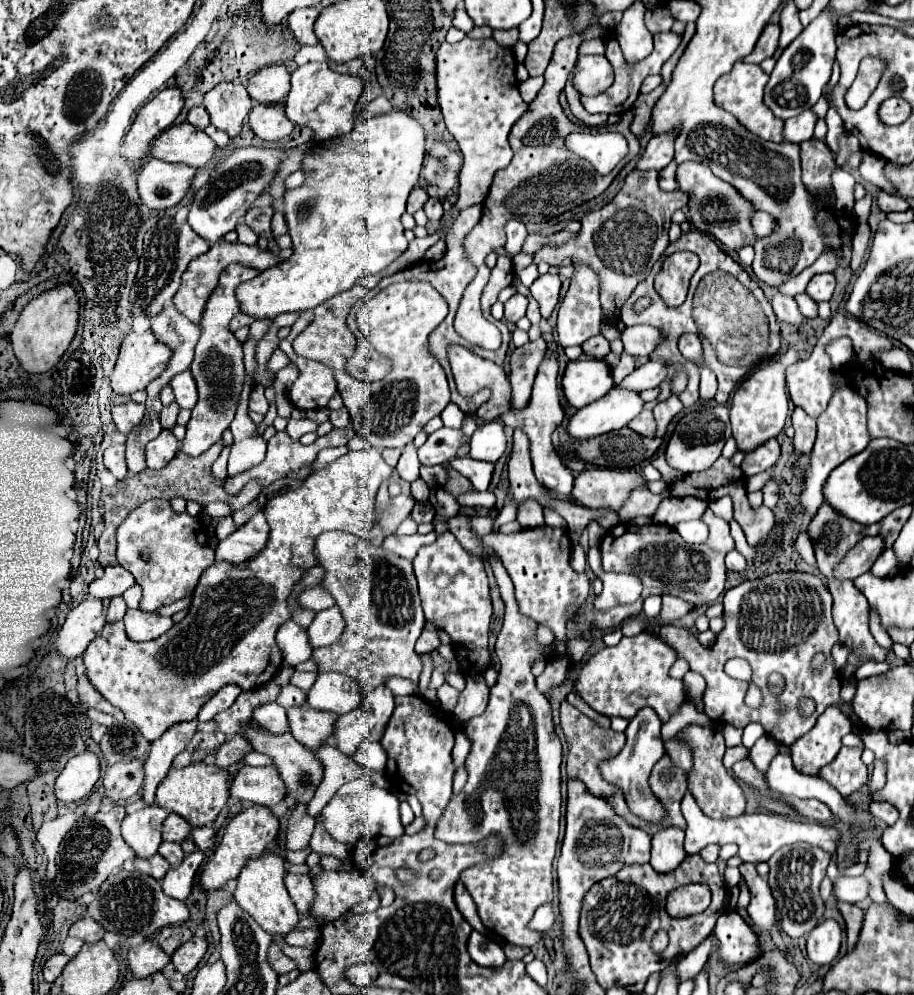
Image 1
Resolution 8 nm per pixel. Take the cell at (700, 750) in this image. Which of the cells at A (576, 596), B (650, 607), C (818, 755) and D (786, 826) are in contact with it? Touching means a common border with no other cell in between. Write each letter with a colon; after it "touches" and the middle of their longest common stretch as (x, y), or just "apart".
A: apart
B: apart
C: apart
D: touches (708, 814)

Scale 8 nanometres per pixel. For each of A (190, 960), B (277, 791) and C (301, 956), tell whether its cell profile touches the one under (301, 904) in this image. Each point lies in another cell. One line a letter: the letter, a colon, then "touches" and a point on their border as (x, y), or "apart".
A: apart
B: apart
C: apart

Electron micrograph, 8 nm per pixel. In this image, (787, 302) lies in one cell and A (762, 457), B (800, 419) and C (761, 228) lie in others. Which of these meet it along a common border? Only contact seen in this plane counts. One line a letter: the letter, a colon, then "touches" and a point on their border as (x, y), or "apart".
A: apart
B: apart
C: apart

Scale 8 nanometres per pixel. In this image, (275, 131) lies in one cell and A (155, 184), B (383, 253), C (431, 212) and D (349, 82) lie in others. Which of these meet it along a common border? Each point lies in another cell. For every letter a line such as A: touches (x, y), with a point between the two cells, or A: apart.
A: apart
B: apart
C: apart
D: touches (286, 114)

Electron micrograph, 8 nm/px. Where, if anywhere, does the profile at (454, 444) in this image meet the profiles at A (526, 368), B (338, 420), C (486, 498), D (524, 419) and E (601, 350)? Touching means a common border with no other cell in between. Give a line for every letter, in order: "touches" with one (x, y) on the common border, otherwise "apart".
A: apart
B: apart
C: apart
D: apart
E: apart

